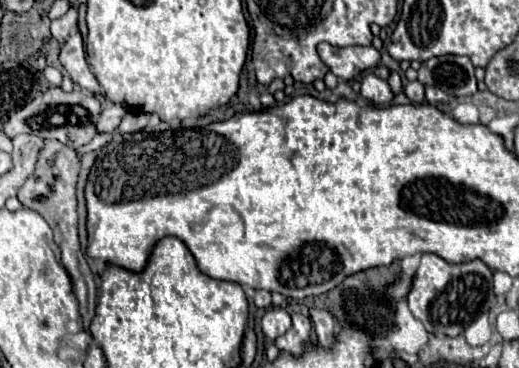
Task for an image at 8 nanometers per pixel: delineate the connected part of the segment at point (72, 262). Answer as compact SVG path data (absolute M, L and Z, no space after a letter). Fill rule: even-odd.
M46 140L46 146L38 156L38 164L36 164L34 174L18 190L18 200L22 202L24 208L38 212L48 222L48 226L52 228L54 242L58 244L58 248L62 252L62 264L72 278L74 294L80 302L80 314L82 314L84 326L88 330L90 320L94 318L96 284L94 284L94 276L86 264L86 258L82 254L80 238L78 238L78 212L76 212L76 208L78 208L78 200L76 200L78 172L80 172L80 160L76 156L76 152L58 140Z

